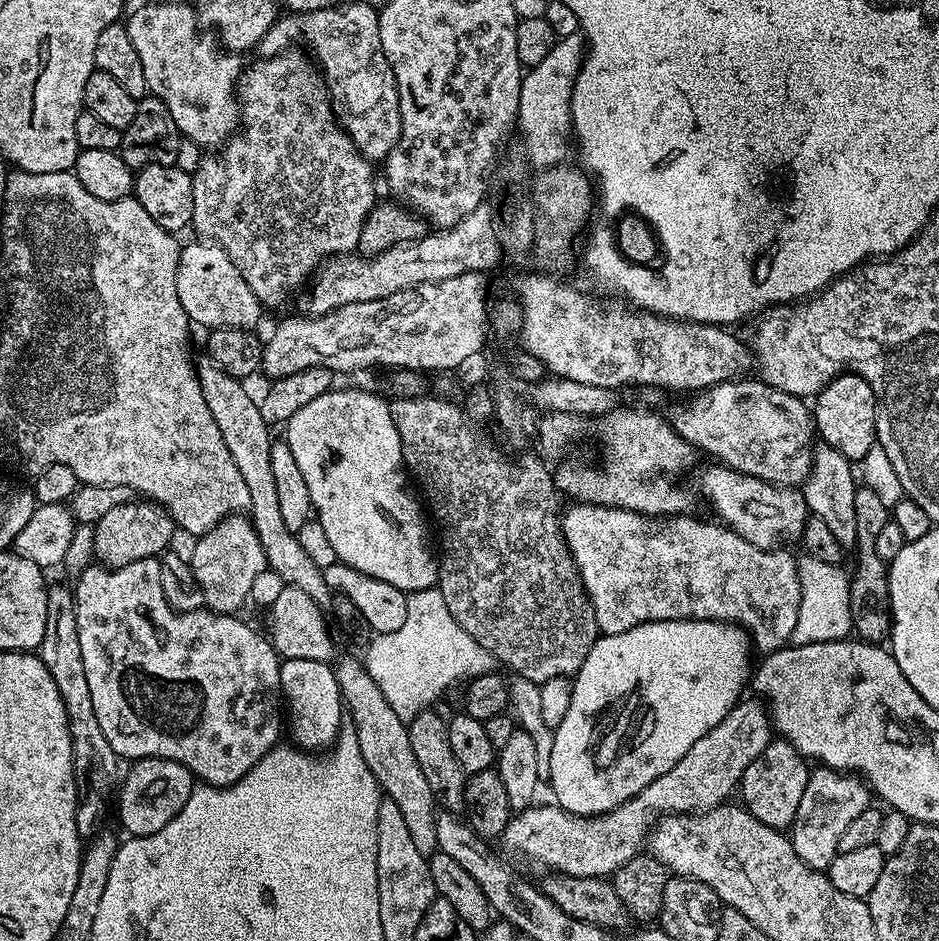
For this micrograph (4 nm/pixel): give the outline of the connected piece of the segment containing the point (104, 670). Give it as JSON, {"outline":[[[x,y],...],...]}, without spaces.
{"outline":[[[157,557],[142,558],[138,562],[130,562],[121,568],[110,568],[99,562],[93,562],[84,572],[75,577],[74,591],[74,618],[78,622],[78,642],[82,645],[82,666],[86,666],[86,683],[90,686],[90,699],[94,701],[94,714],[98,718],[98,726],[102,726],[102,738],[106,738],[106,742],[110,746],[110,750],[114,750],[114,754],[123,758],[128,762],[138,760],[173,760],[182,766],[186,766],[192,772],[193,777],[197,781],[205,784],[211,784],[213,788],[228,788],[234,782],[238,782],[251,770],[257,762],[265,756],[272,748],[277,747],[280,736],[280,728],[282,732],[282,697],[280,694],[280,666],[281,657],[277,656],[276,648],[272,645],[271,639],[263,631],[255,632],[250,625],[236,614],[225,614],[222,612],[213,612],[211,610],[201,610],[199,612],[175,612],[170,606],[170,602],[166,602],[166,594],[162,594],[162,570],[160,569],[160,561]]]}

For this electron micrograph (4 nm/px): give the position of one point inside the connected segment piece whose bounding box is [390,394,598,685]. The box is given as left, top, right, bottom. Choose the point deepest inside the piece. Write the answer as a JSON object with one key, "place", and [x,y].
{"place":[506,572]}

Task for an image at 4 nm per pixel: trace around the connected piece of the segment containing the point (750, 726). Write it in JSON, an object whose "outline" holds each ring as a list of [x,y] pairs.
{"outline":[[[744,698],[740,701],[737,701],[736,705],[731,708],[728,714],[726,714],[726,717],[722,718],[722,721],[718,722],[718,724],[707,731],[706,734],[702,736],[702,738],[698,738],[698,741],[694,742],[694,745],[690,746],[690,750],[686,752],[685,757],[683,757],[680,762],[678,762],[678,765],[668,770],[666,774],[664,774],[661,778],[656,779],[654,782],[650,782],[650,784],[644,787],[638,795],[620,804],[613,811],[604,812],[602,815],[598,816],[585,817],[572,815],[568,811],[564,811],[559,808],[559,805],[556,804],[550,804],[550,806],[539,806],[539,804],[534,804],[531,808],[521,809],[516,815],[513,815],[513,817],[508,820],[506,830],[504,830],[502,836],[499,837],[499,844],[502,844],[502,848],[506,853],[520,854],[526,858],[537,860],[538,863],[548,867],[549,871],[558,873],[559,875],[570,877],[599,876],[601,878],[606,878],[610,875],[613,875],[617,871],[617,869],[628,862],[630,858],[641,853],[641,850],[643,849],[641,848],[641,846],[643,842],[645,845],[650,832],[650,824],[647,824],[646,818],[654,820],[661,815],[681,815],[691,814],[693,812],[706,812],[712,808],[716,808],[719,804],[725,803],[731,797],[729,796],[731,792],[733,795],[733,792],[737,789],[737,786],[740,783],[741,777],[743,777],[745,774],[746,768],[750,766],[752,762],[754,762],[754,759],[758,758],[758,756],[762,754],[762,751],[765,750],[766,746],[774,736],[774,732],[771,727],[771,717],[767,712],[767,707],[759,699],[751,699],[752,700],[747,700],[747,698]]]}

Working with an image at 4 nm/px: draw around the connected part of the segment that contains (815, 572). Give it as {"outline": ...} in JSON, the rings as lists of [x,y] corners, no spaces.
{"outline":[[[804,556],[798,564],[798,582],[802,590],[800,609],[798,610],[798,622],[794,622],[794,634],[791,643],[813,644],[814,642],[834,642],[835,640],[849,639],[853,631],[852,615],[850,614],[850,576],[843,572],[840,564],[830,562],[818,562],[818,558]]]}

